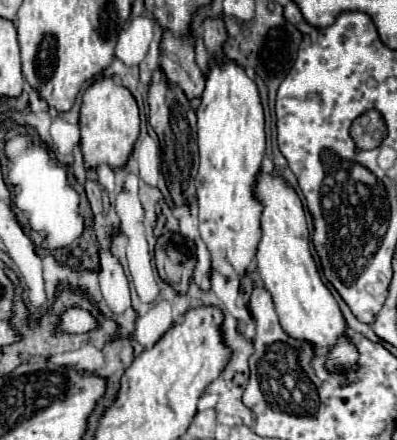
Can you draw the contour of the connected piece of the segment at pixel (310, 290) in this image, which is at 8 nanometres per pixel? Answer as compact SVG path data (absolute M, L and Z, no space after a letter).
M259 171L255 197L263 205L261 241L255 261L263 285L273 295L275 311L281 319L283 329L295 339L305 339L313 343L315 355L327 355L327 367L331 371L341 371L343 367L353 369L357 361L357 349L345 337L345 319L331 291L321 281L317 265L311 257L307 219L295 189L283 177Z

